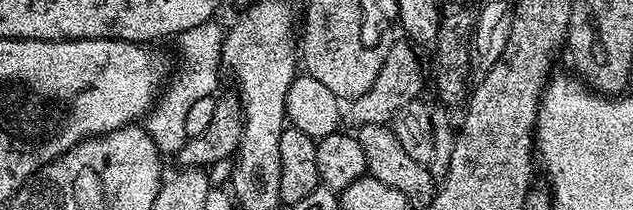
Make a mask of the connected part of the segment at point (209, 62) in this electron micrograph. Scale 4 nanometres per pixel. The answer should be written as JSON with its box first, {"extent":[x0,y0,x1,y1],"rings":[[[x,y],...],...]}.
{"extent":[145,21,224,155],"rings":[[[218,21],[202,22],[193,28],[177,35],[179,42],[179,71],[171,83],[166,83],[165,89],[158,95],[145,118],[145,129],[160,155],[178,155],[187,142],[185,132],[185,115],[197,100],[205,100],[216,93],[221,75],[221,57],[223,54],[224,27],[218,26]]]}

